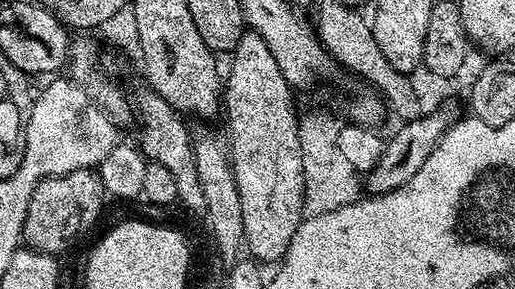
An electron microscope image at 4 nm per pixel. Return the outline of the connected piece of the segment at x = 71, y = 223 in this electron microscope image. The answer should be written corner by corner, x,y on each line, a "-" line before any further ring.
94,169
78,170
62,174
56,178
41,178
37,188
33,188
33,200
29,200
29,212
25,216
23,225
22,241
30,249
40,250
42,254
62,255
62,250
78,236
82,230
87,230
99,218
99,213
103,210
103,198
105,191
98,173

